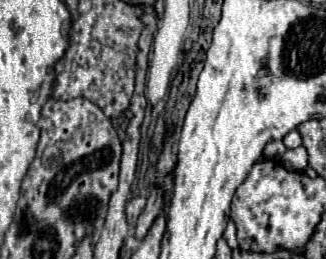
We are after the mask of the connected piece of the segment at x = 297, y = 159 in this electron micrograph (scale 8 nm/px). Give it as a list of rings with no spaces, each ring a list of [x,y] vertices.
[[[299,146],[299,148],[293,148],[293,150],[287,150],[281,158],[283,166],[287,170],[295,170],[295,172],[303,172],[307,168],[307,150],[305,146]]]

